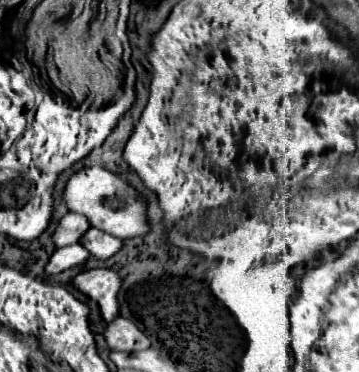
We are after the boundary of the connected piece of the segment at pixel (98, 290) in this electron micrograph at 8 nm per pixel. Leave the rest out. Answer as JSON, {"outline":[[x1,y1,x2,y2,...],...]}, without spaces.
{"outline":[[88,269,74,277,74,287,98,303,100,315,106,323,118,317,118,287,120,277,110,269]]}

